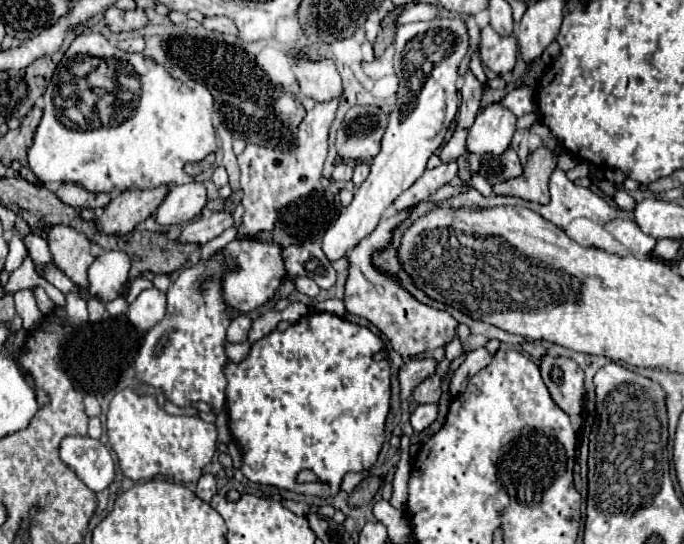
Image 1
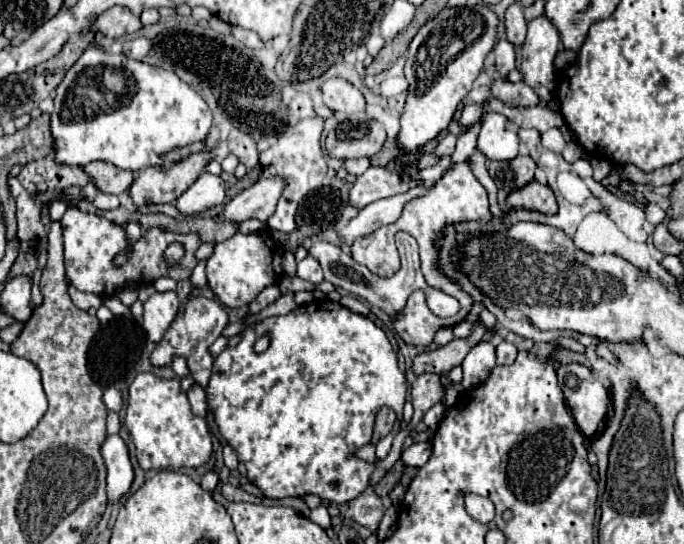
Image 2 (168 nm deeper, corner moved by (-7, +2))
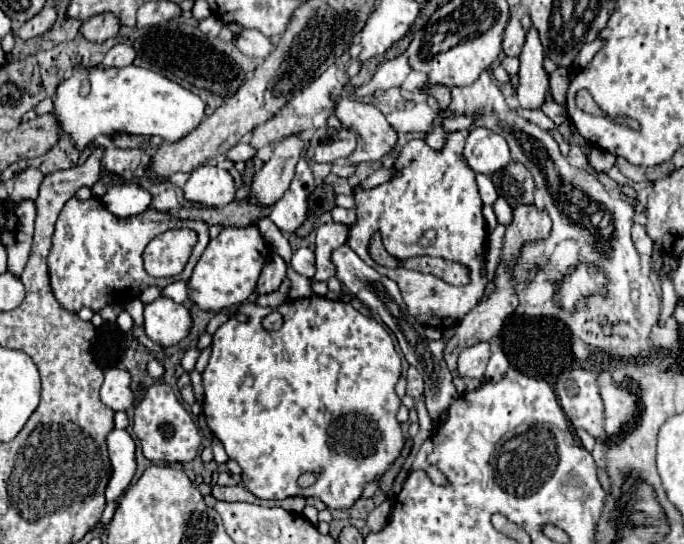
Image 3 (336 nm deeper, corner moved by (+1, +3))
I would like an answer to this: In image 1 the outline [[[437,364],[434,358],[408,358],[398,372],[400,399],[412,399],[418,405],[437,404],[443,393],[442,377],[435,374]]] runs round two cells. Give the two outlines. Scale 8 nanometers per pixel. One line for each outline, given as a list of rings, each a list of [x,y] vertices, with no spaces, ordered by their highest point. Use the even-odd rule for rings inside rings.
[[[408,358],[406,363],[401,365],[398,372],[398,380],[401,385],[400,399],[411,400],[412,391],[428,377],[435,374],[435,367],[438,361],[434,358]]]
[[[434,374],[421,381],[413,389],[411,399],[416,401],[418,405],[437,404],[442,393],[442,377]]]

